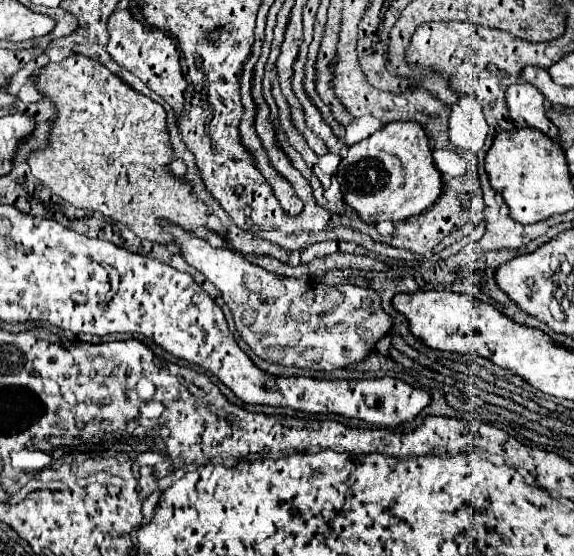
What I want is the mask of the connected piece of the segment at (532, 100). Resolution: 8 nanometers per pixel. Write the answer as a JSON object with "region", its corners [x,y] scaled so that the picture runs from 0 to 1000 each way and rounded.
{"region":[[[913,146],[889,153],[882,164],[882,185],[889,196],[889,210],[902,221],[916,221],[920,228],[930,228],[955,243],[958,250],[972,246],[969,228],[962,218],[951,210],[948,196],[948,171],[941,164]]]}

